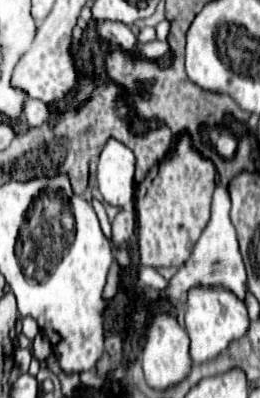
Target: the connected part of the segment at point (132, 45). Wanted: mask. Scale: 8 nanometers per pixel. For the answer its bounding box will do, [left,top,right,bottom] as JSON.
[97,23,137,55]

